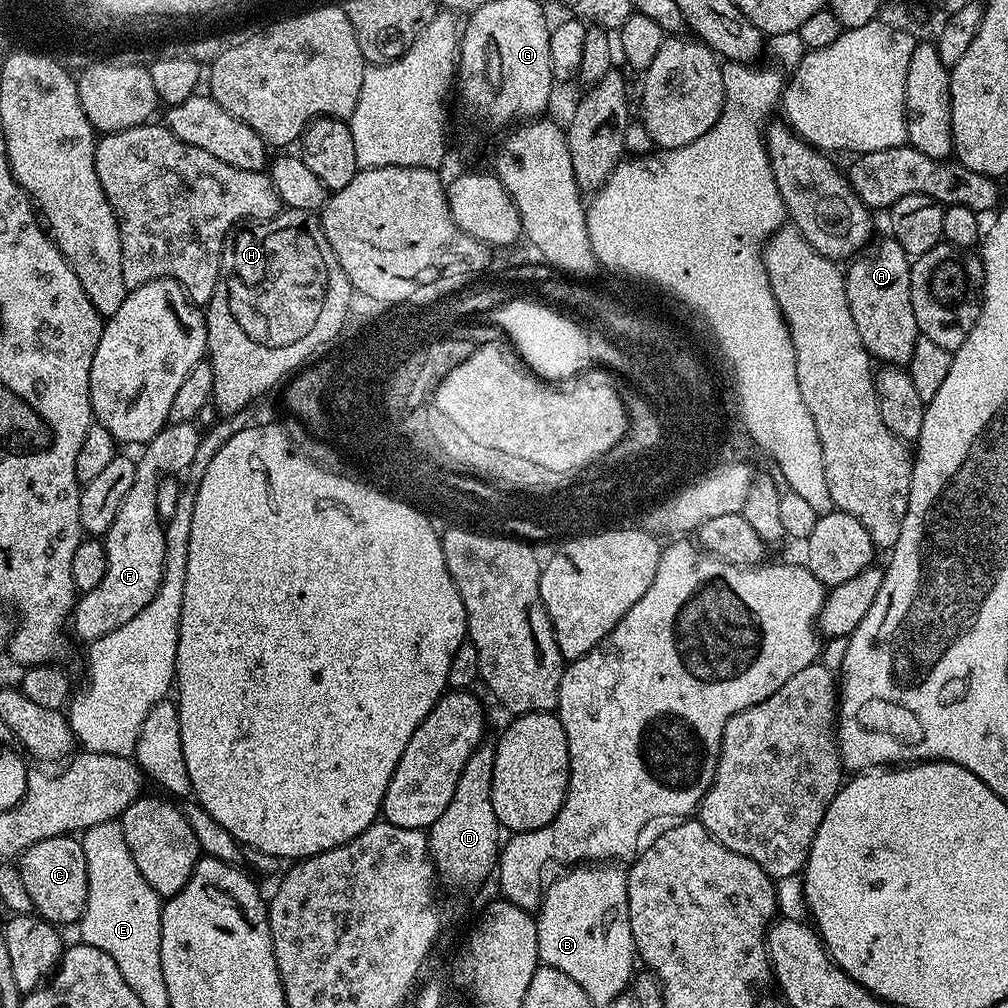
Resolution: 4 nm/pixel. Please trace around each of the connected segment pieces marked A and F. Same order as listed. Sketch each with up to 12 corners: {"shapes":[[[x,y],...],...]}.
{"shapes":[[[878,240],[847,265],[869,356],[907,366],[920,336],[910,258]],[[136,470],[102,540],[106,575],[70,628],[100,640],[149,606],[164,577],[160,479]]]}

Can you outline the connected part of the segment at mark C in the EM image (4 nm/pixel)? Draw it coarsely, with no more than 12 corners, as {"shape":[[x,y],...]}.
{"shape":[[75,835],[19,857],[22,886],[51,924],[75,925],[88,897]]}

